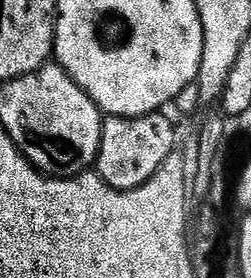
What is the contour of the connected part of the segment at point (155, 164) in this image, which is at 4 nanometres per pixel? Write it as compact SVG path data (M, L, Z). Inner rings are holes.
M150 114L147 116L111 116L108 117L101 125L101 141L99 142L99 154L97 155L97 162L95 165L95 171L98 176L101 177L102 182L107 186L111 186L115 190L120 192L126 192L127 190L135 190L139 186L143 186L149 179L154 176L155 173L163 166L163 162L167 162L169 156L174 155L175 147L177 144L177 132L173 129L171 121L165 117L165 114Z

